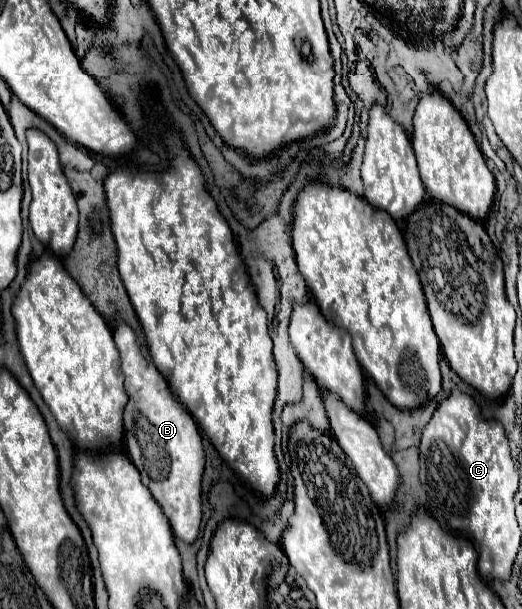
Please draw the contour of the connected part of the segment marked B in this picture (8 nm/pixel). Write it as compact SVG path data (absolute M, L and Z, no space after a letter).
M119 321L117 327L113 329L113 339L121 355L121 369L125 375L125 389L129 395L129 403L125 407L125 443L131 461L141 473L143 483L149 487L151 495L155 501L161 505L163 513L167 515L173 535L185 543L193 543L197 539L199 527L201 527L201 477L203 477L203 465L205 465L205 455L203 455L203 445L201 445L201 435L197 429L195 419L189 415L189 411L175 399L175 395L169 391L167 381L163 375L159 375L157 367L153 363L147 363L147 359L141 353L141 347L137 345L137 337L133 329Z

